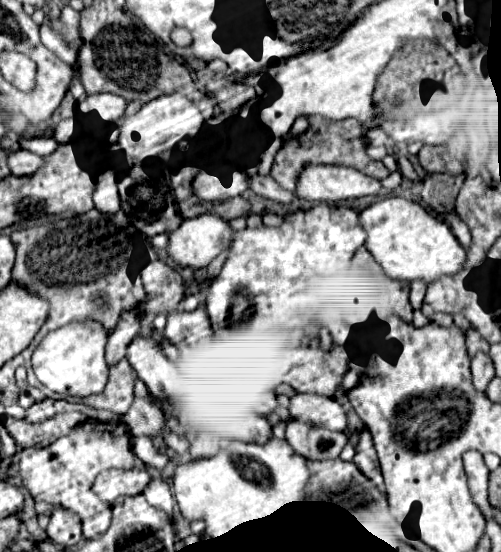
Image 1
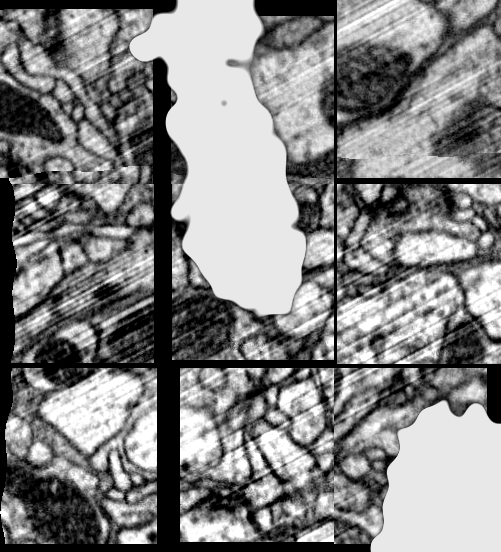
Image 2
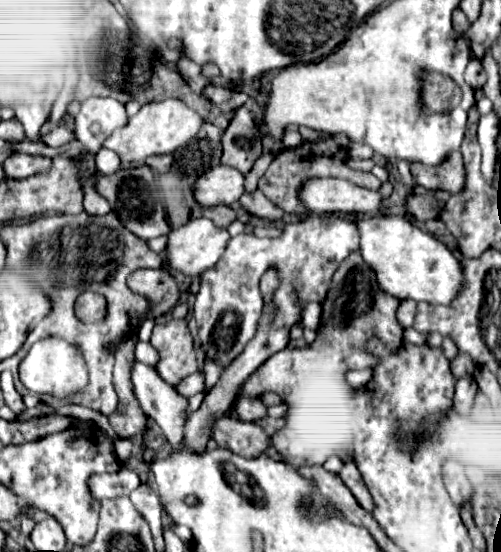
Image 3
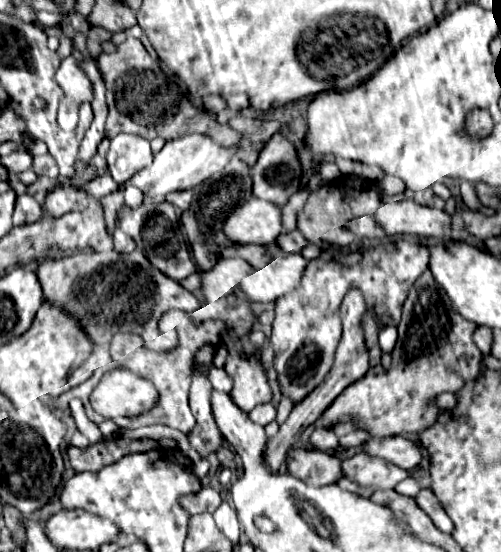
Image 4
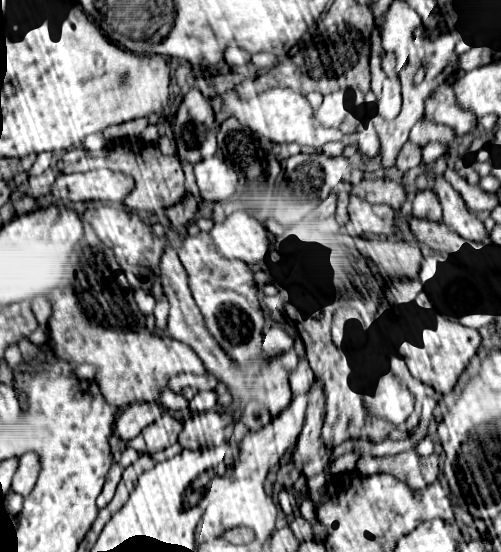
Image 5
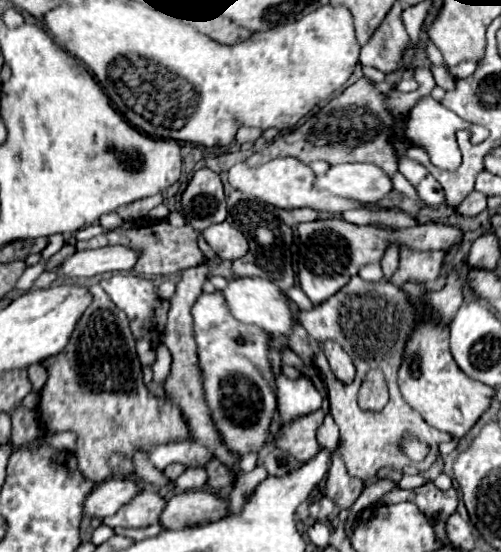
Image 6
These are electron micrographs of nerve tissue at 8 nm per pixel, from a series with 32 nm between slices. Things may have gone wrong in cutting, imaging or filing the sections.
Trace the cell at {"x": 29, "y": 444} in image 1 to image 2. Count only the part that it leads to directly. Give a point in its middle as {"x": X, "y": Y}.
{"x": 125, "y": 514}

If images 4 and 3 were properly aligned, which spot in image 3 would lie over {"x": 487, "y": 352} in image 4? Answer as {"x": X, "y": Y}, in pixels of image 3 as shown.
{"x": 411, "y": 330}

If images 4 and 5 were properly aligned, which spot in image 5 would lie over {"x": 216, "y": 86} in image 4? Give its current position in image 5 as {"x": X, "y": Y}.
{"x": 262, "y": 44}

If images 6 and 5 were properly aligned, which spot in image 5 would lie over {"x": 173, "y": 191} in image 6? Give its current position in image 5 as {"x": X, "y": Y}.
{"x": 161, "y": 114}

